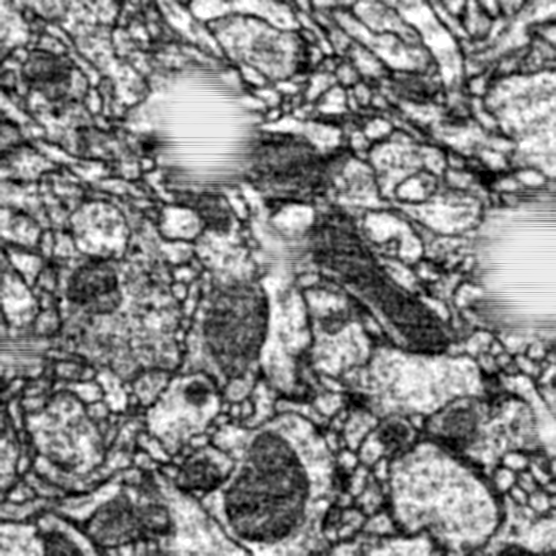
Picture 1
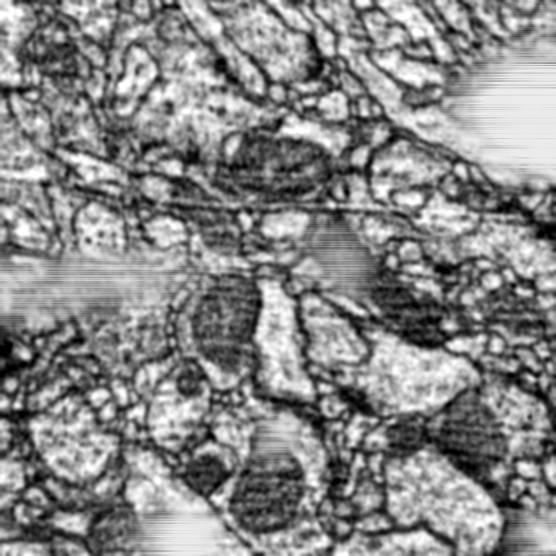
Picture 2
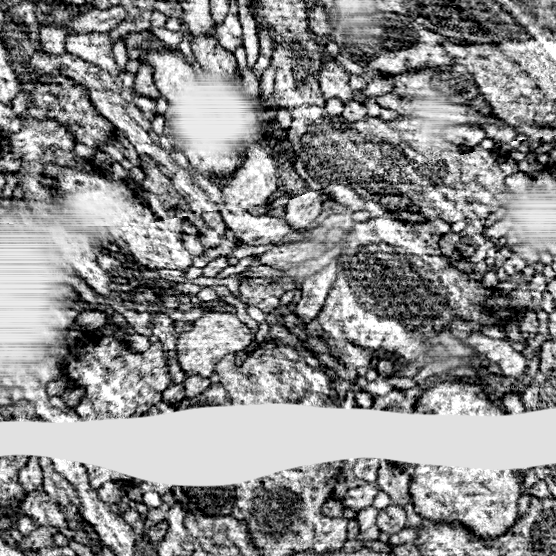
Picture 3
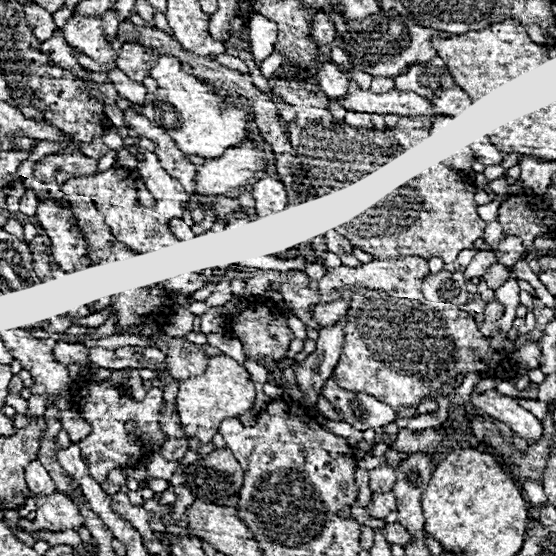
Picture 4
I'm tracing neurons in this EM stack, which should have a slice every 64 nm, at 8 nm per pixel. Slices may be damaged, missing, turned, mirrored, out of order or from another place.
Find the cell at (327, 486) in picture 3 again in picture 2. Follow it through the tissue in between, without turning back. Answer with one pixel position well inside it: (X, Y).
(274, 499)

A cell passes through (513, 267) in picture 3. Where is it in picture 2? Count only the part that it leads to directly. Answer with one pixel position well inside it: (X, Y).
(474, 347)

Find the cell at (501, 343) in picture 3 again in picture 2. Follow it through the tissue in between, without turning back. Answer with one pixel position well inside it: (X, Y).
(401, 378)

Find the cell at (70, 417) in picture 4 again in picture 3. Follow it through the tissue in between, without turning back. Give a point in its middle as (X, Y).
(72, 395)

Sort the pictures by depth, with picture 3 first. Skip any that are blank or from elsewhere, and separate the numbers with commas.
3, 4, 1, 2

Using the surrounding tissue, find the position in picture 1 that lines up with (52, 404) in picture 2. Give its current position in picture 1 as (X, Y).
(41, 393)

